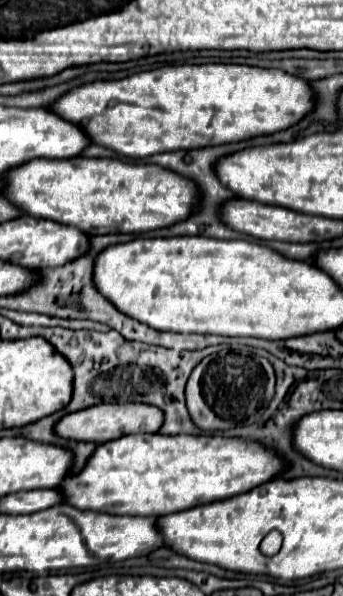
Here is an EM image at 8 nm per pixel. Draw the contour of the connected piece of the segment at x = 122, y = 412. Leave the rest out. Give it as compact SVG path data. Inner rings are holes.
M124 403L124 405L94 405L76 413L64 415L56 425L54 433L62 439L70 441L90 441L90 443L106 443L112 439L118 439L122 435L132 435L132 433L156 433L162 427L164 415L158 407L152 405L142 405L142 403Z

